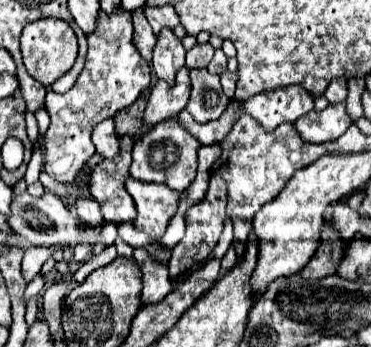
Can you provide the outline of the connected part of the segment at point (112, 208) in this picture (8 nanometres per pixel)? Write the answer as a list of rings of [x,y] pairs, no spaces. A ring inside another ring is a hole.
[[[122,136],[118,142],[120,142],[120,154],[116,158],[98,162],[90,172],[88,180],[90,196],[100,204],[104,220],[112,224],[136,220],[136,206],[124,186],[124,182],[130,176],[128,170],[132,164],[134,140]]]

